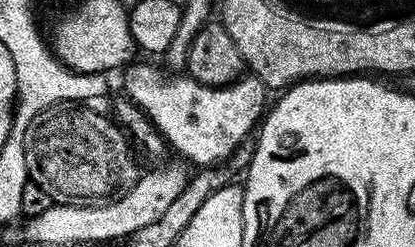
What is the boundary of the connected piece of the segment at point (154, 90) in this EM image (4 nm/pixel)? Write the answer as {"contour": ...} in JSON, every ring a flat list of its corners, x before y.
{"contour":[[137,63,125,68,125,94,156,126,167,144,173,150,175,147,183,160,196,163,194,165,199,168,225,161,241,142,251,136,267,110,268,89,253,73,227,87,209,87,189,77,173,79,165,75,170,73,161,66]]}

